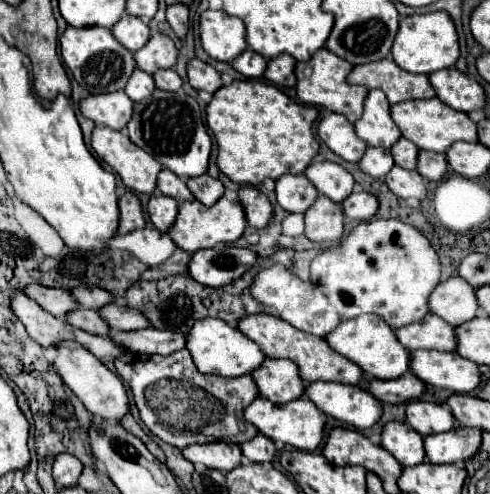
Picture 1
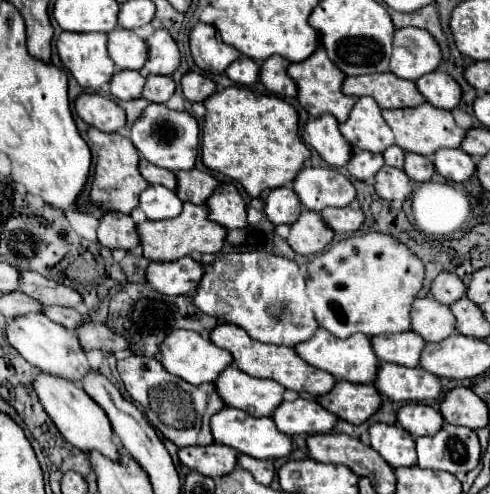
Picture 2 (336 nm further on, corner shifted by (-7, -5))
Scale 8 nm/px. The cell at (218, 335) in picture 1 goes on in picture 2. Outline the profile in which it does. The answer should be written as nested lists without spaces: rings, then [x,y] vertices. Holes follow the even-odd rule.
[[[172,331],[164,343],[160,345],[160,361],[166,367],[168,373],[182,377],[184,381],[192,383],[192,385],[202,385],[202,383],[214,383],[218,379],[218,375],[232,365],[232,355],[222,349],[216,347],[214,343],[210,343],[210,339],[204,339],[202,335],[198,335],[196,331]]]

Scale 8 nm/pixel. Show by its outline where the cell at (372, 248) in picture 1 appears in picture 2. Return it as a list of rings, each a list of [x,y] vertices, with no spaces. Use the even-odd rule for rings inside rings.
[[[388,233],[352,235],[314,257],[306,271],[306,289],[314,299],[314,315],[320,327],[336,337],[354,333],[382,335],[410,329],[412,301],[422,289],[424,263],[404,243]]]

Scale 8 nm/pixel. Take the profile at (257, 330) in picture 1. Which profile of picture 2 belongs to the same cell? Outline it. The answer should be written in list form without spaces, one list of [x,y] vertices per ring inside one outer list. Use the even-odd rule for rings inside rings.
[[[218,325],[212,335],[210,335],[212,343],[216,343],[218,347],[224,347],[232,353],[234,363],[238,369],[242,369],[244,373],[252,375],[252,377],[260,377],[260,379],[274,379],[280,385],[284,385],[286,389],[292,389],[296,393],[310,393],[310,395],[326,395],[328,391],[332,391],[336,379],[322,369],[312,367],[310,363],[306,363],[292,347],[286,345],[266,345],[260,343],[252,337],[248,337],[248,333],[236,325]]]

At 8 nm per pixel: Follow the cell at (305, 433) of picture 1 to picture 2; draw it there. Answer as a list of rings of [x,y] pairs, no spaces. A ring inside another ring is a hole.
[[[224,407],[220,413],[212,417],[212,435],[216,443],[234,447],[238,453],[246,453],[256,459],[270,459],[270,457],[288,457],[294,451],[294,441],[290,435],[276,429],[276,423],[270,417],[252,417],[246,411]]]

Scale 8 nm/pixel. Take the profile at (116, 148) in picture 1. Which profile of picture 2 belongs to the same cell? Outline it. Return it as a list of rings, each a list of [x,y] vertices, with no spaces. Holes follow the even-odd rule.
[[[90,127],[88,137],[94,145],[100,145],[98,149],[98,161],[96,161],[96,171],[94,171],[94,181],[92,181],[92,193],[90,197],[100,203],[106,211],[120,211],[120,213],[130,213],[138,205],[140,193],[148,187],[146,179],[138,171],[138,161],[140,155],[136,147],[132,145],[130,139],[120,137],[120,133],[104,133],[100,129]]]

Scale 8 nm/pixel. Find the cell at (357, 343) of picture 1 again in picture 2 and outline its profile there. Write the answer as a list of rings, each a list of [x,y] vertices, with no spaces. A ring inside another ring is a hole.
[[[318,329],[312,339],[298,343],[296,351],[300,353],[300,357],[304,357],[306,363],[310,363],[322,371],[332,373],[336,379],[344,379],[350,383],[372,383],[376,379],[376,371],[380,365],[378,355],[372,351],[370,339],[362,333],[350,335],[348,339],[340,339],[326,329]]]

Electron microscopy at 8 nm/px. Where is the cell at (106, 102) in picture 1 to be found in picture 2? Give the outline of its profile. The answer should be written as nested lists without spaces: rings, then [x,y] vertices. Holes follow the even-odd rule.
[[[82,93],[76,99],[76,113],[82,121],[106,133],[114,133],[126,125],[124,109],[114,99],[98,93]]]

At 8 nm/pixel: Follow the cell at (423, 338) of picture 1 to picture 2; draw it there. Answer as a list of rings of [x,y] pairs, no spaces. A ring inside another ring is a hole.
[[[404,331],[396,335],[372,337],[372,347],[382,361],[416,367],[420,363],[420,355],[426,347],[426,341],[416,335],[416,331]]]

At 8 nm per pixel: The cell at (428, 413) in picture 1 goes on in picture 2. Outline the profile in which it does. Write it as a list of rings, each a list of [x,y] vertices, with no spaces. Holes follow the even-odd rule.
[[[408,403],[408,405],[400,407],[398,423],[412,437],[420,437],[420,435],[436,435],[436,431],[440,431],[440,427],[444,425],[444,419],[442,419],[440,411],[432,409],[430,405]]]

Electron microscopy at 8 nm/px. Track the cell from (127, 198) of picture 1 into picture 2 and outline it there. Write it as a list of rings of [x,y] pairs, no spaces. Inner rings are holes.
[[[108,211],[100,219],[98,241],[102,247],[108,247],[108,249],[118,249],[118,247],[134,249],[140,245],[140,235],[130,215]]]

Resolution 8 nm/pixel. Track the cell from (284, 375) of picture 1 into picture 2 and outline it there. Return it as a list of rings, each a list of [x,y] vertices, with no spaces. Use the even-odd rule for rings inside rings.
[[[236,365],[226,367],[214,385],[228,407],[242,409],[254,417],[272,415],[284,401],[286,391],[280,383],[246,375]]]

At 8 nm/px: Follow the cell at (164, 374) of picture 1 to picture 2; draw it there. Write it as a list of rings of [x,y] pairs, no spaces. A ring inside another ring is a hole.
[[[130,355],[118,359],[118,373],[130,397],[142,405],[142,411],[150,421],[150,425],[158,429],[168,441],[172,441],[178,447],[214,443],[210,431],[210,417],[220,409],[224,409],[226,405],[212,383],[194,387],[184,379],[168,373],[156,357],[144,355]]]

